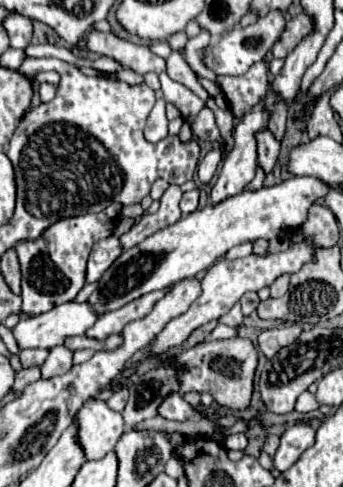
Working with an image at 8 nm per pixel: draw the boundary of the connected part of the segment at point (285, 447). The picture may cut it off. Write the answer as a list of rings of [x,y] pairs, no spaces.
[[[297,423],[287,427],[281,435],[281,443],[273,455],[273,465],[277,471],[287,471],[305,449],[309,449],[315,441],[315,429],[309,423]]]

